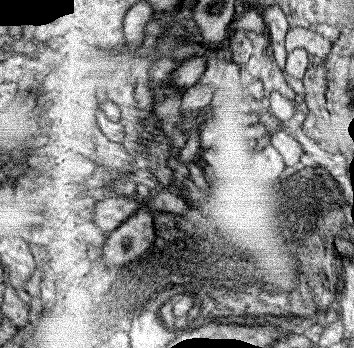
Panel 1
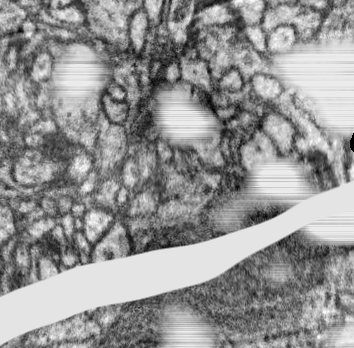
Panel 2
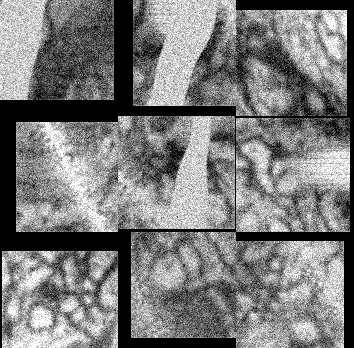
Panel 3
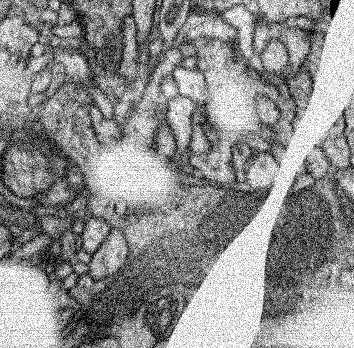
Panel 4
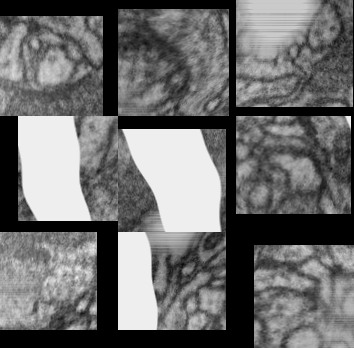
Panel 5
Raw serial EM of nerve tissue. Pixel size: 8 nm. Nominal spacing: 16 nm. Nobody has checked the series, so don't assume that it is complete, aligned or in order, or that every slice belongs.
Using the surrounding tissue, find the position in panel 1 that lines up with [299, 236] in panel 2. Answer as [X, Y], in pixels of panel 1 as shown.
[296, 202]

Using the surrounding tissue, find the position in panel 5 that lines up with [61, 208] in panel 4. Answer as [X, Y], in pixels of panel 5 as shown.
[152, 110]

